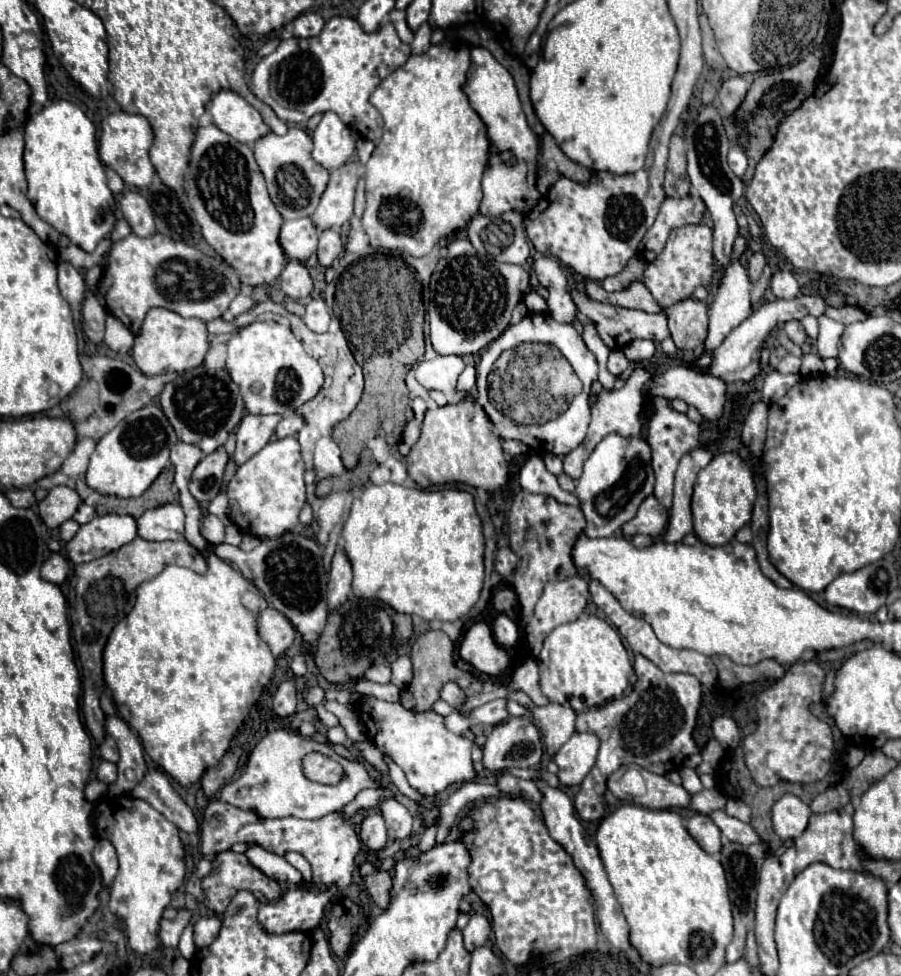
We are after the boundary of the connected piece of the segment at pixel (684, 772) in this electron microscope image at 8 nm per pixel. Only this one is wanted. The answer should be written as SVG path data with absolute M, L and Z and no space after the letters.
M684 767L684 769L680 769L680 775L682 775L682 787L688 791L688 793L700 793L704 787L702 787L702 783L700 783L700 779L698 779L698 775L690 769L690 767Z

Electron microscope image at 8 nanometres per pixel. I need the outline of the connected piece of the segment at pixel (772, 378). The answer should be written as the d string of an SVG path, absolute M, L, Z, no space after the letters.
M772 371L766 379L764 379L764 387L762 387L762 401L766 405L772 405L776 399L780 399L790 387L794 387L800 381L800 375L782 375L778 371Z

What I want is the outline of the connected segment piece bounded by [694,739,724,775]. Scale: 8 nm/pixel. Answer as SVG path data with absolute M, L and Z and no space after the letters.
M710 739L708 745L702 749L702 763L700 763L694 771L696 771L698 775L714 773L716 767L718 767L718 763L720 763L720 759L722 759L722 755L724 755L724 751L722 751L722 747L718 745L718 741L716 741L716 739Z

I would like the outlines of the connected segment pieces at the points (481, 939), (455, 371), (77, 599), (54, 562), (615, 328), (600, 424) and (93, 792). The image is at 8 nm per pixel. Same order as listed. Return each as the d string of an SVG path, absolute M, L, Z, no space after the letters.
M474 913L470 917L470 923L464 927L462 933L464 933L466 949L474 951L476 947L480 947L480 945L484 945L488 941L488 937L490 937L490 923L488 923L488 919L484 915Z
M458 355L434 357L430 361L422 361L416 367L416 381L424 389L436 389L442 393L454 393L458 375L464 371L464 361Z
M136 537L132 543L124 545L122 549L108 553L106 557L94 559L90 563L82 563L74 567L74 575L70 581L70 593L68 593L68 605L70 605L70 623L74 625L74 641L78 647L78 657L82 663L82 713L84 723L96 741L100 745L104 741L104 713L100 709L100 687L102 687L102 649L106 645L106 639L112 631L112 627L128 613L128 609L134 607L136 587L152 577L156 577L166 565L184 565L196 573L206 573L206 559L204 555L192 547L186 541L146 541Z
M52 553L52 555L44 561L44 565L42 565L42 569L40 569L40 575L42 575L42 579L46 579L46 581L50 581L50 583L60 585L60 583L64 583L64 579L66 579L66 575L68 575L68 569L70 569L70 565L68 565L66 557L64 557L62 553Z
M578 289L572 291L572 299L578 305L578 311L582 315L586 315L594 323L594 327L598 331L598 337L604 341L604 345L608 349L622 349L632 339L650 339L654 343L660 343L662 339L670 337L666 313L646 313L646 311L638 311L638 309L626 309L626 307L618 307L618 305L606 305L606 303L590 299L586 293L582 293Z
M636 369L628 379L626 385L620 391L600 391L596 395L596 403L592 405L592 421L588 427L588 435L584 439L584 443L570 451L564 457L564 473L568 473L572 479L578 479L582 475L582 465L584 461L590 457L590 453L594 451L594 447L610 433L618 433L622 437L636 437L640 435L642 429L642 421L640 421L640 407L646 401L646 397L642 397L642 385L646 383L646 377L650 377L650 373L646 369Z
M90 781L86 785L86 791L84 791L88 801L96 801L98 797L102 797L102 793L106 793L106 785L102 781Z

